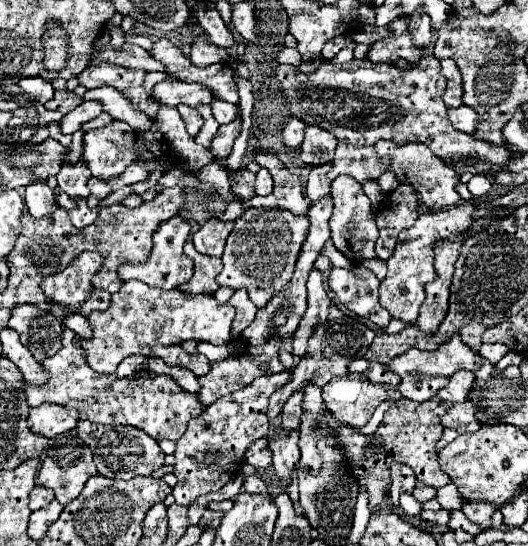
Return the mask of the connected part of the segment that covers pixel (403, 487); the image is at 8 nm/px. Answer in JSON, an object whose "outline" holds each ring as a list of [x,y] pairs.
{"outline":[[[399,463],[391,465],[391,489],[389,489],[389,497],[391,497],[391,501],[393,501],[395,507],[399,507],[399,495],[403,491],[413,493],[415,485],[417,485],[417,479],[415,479],[411,467],[399,465]]]}

